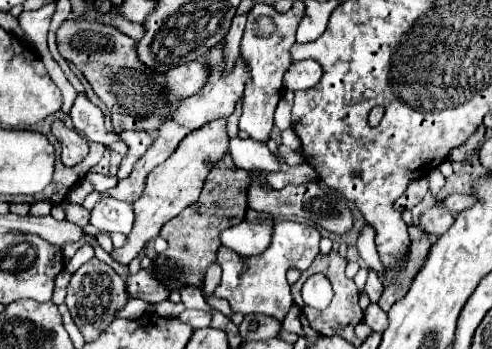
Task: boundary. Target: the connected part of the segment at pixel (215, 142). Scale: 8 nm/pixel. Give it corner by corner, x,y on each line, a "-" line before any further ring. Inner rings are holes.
217,119
215,123
209,123
207,127
201,127
199,131
193,131
191,135
187,135
187,139
183,139
183,143
179,143
179,147
173,151
173,155
147,175
141,197
135,203
131,203
135,211
135,223
131,233
127,235
127,243
123,247
113,247
109,255
121,265
129,265
131,259
135,259
141,253
141,249
159,235
161,227
167,221
179,215
185,207
197,203
207,171
211,171
211,167
227,151
229,151
229,137
225,133
225,119
-
207,159
209,163
205,163

